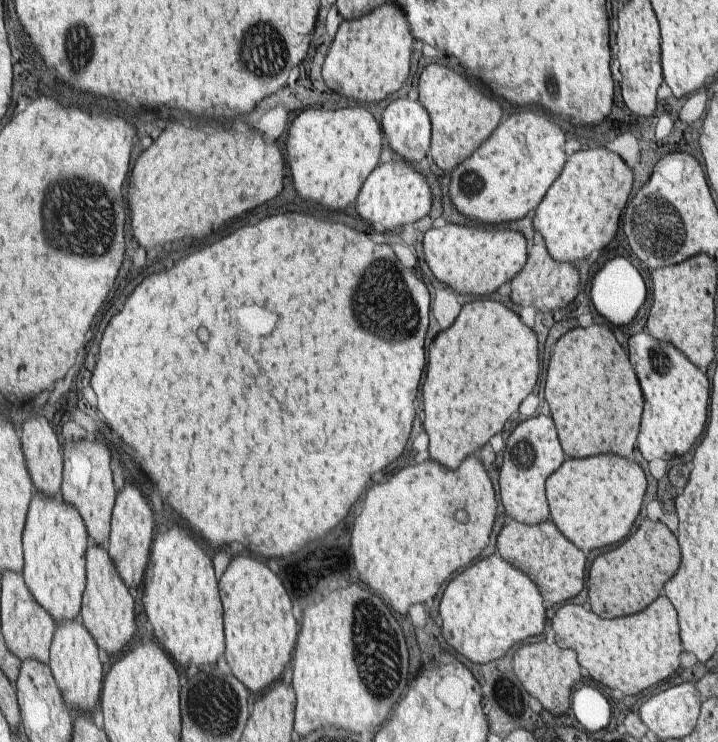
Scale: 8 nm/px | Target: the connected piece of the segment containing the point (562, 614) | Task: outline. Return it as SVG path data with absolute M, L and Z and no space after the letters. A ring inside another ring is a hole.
M659 596L645 610L634 615L615 619L601 618L582 606L568 604L563 606L554 616L552 627L556 631L556 644L565 649L577 652L582 668L588 670L590 677L600 681L610 689L618 689L626 696L640 694L643 690L663 682L678 670L680 654L682 654L681 636L678 636L677 610L668 598Z

